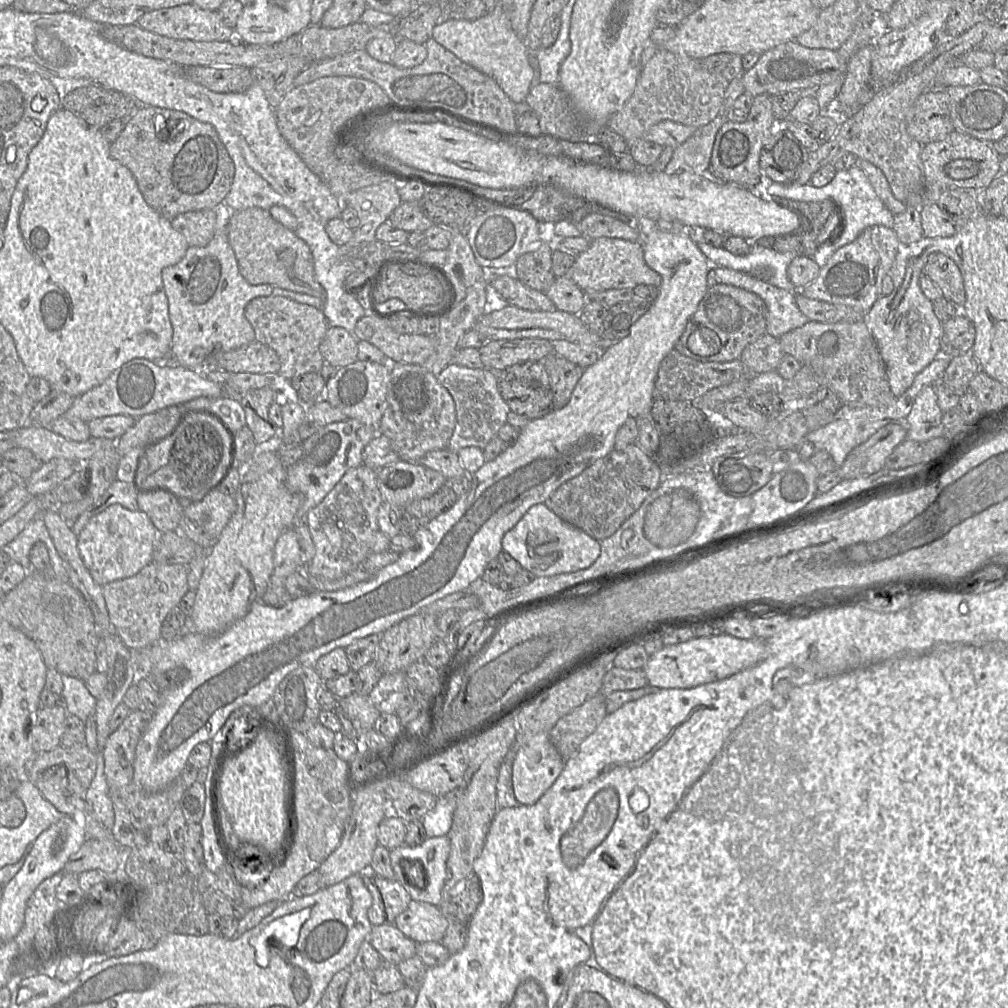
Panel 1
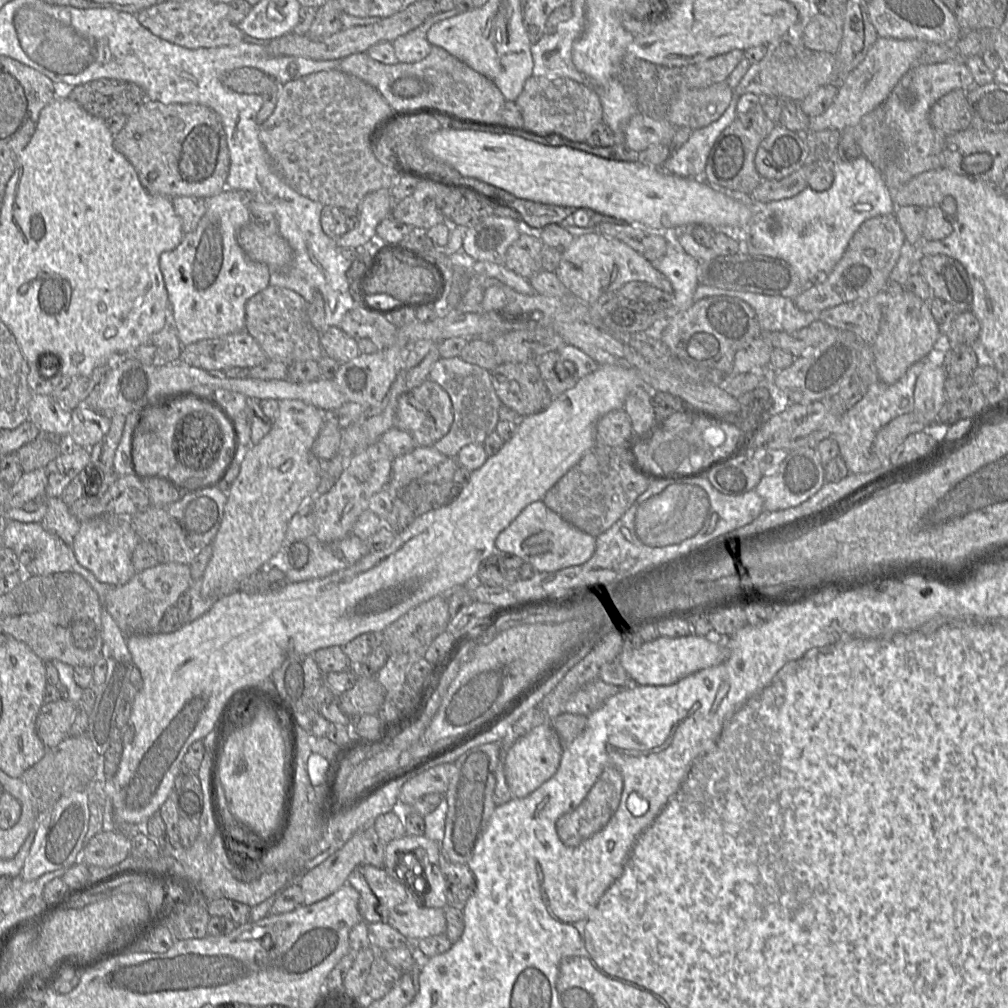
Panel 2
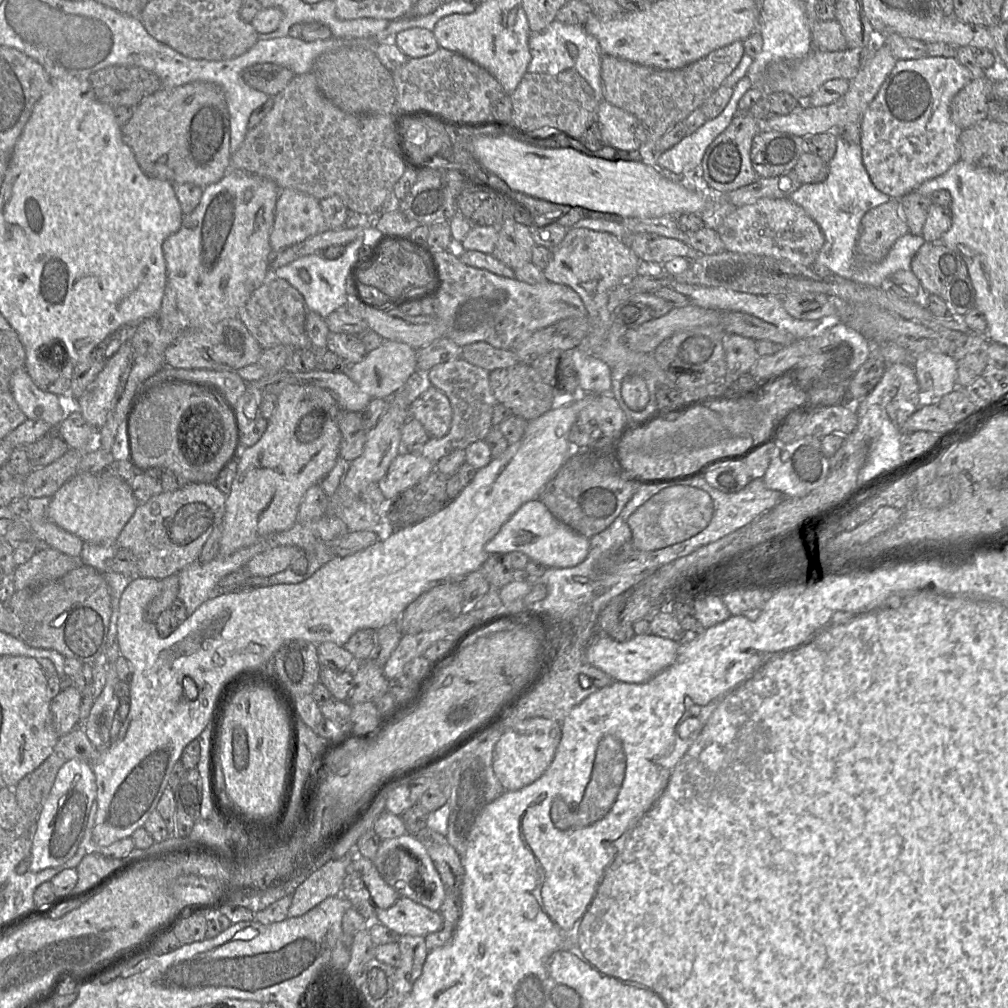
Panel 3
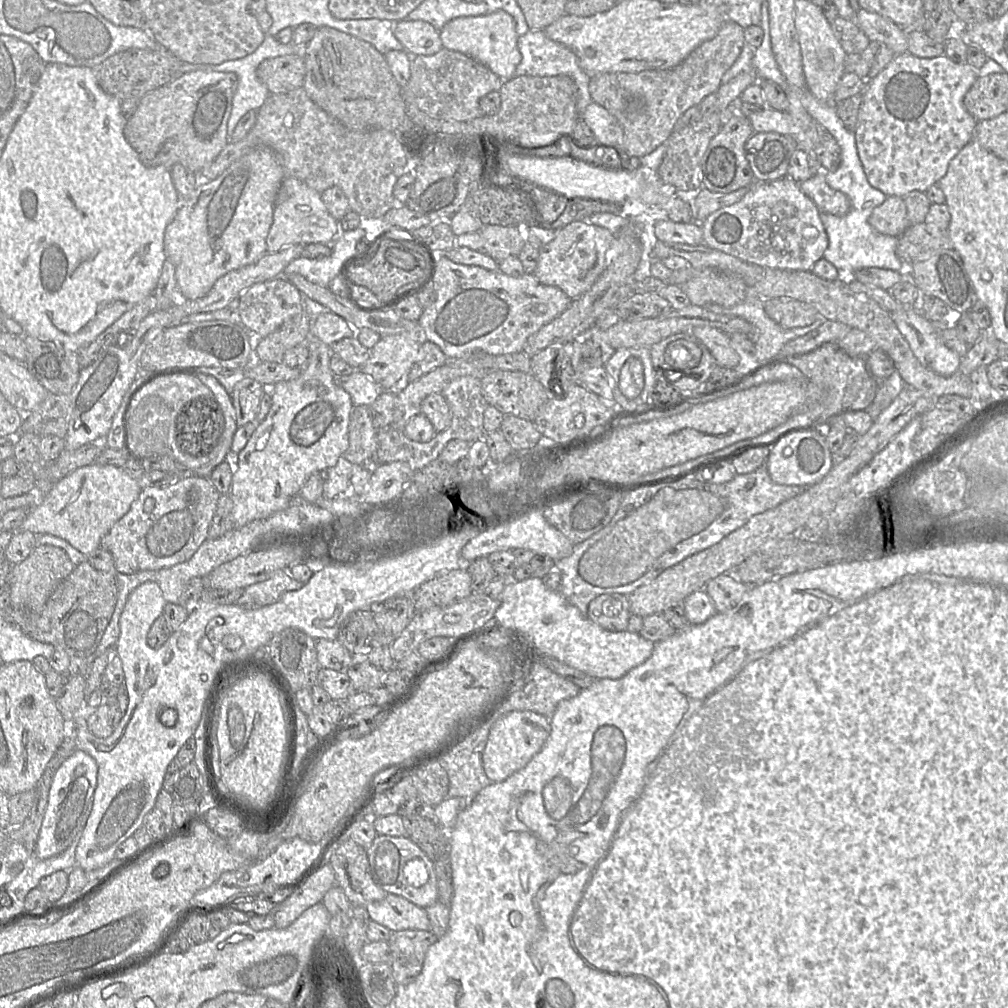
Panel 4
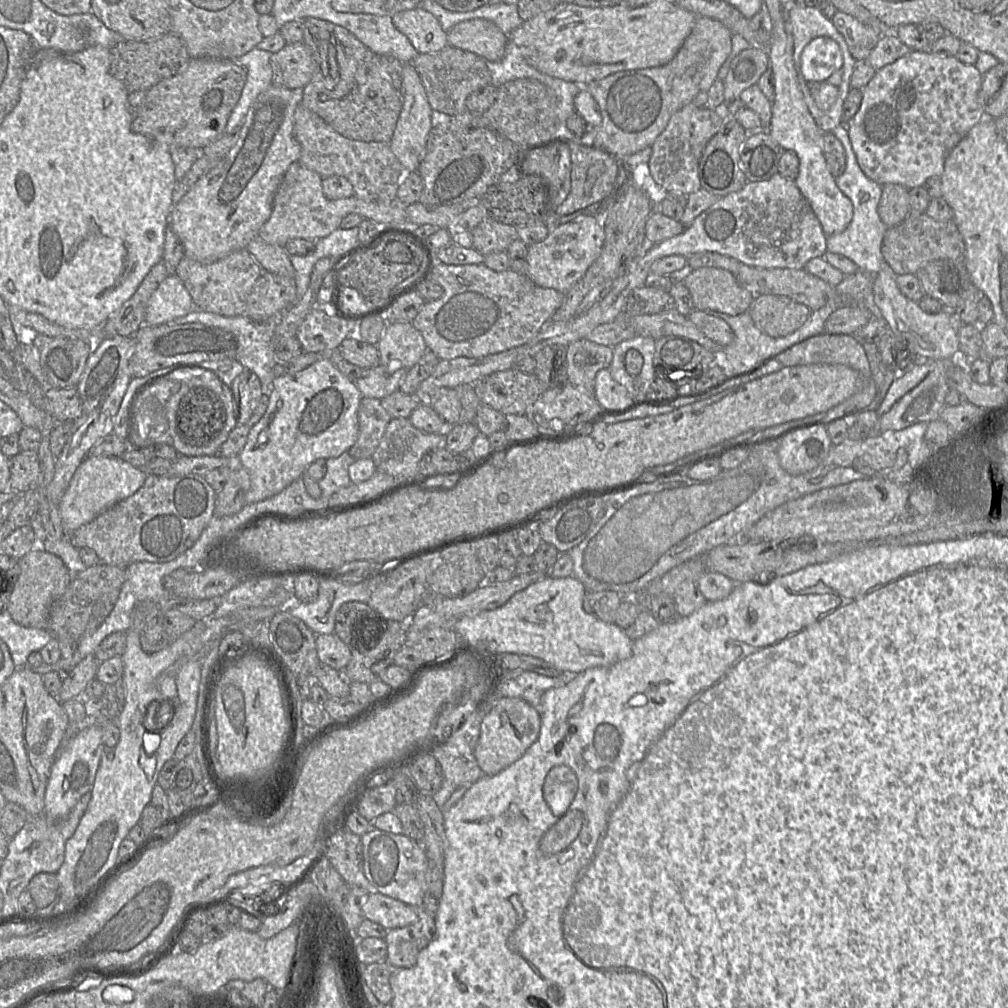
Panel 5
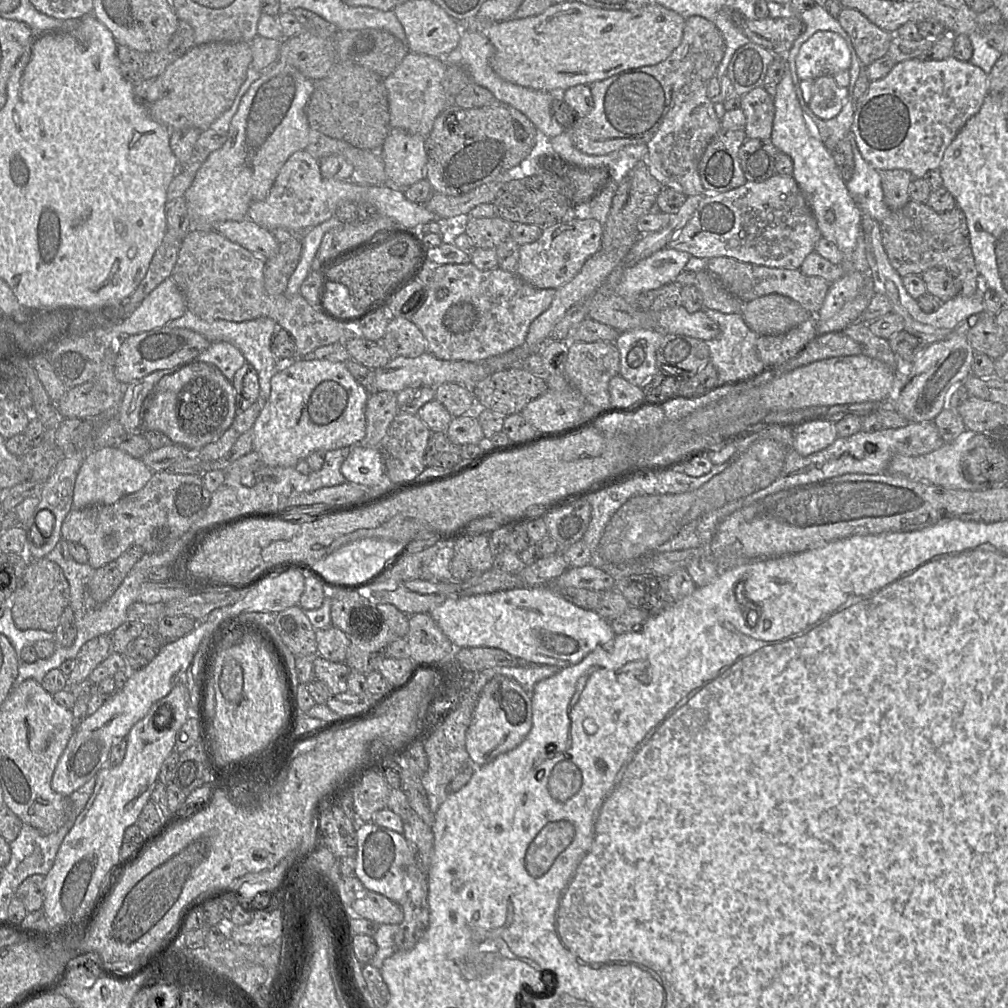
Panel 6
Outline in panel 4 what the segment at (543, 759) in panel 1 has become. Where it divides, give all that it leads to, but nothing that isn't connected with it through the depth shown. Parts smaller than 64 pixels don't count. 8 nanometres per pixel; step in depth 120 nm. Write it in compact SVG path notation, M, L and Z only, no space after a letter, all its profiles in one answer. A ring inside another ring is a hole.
M512 711L498 718L491 727L482 762L487 777L502 782L524 768L542 749L551 731L549 718L533 711Z

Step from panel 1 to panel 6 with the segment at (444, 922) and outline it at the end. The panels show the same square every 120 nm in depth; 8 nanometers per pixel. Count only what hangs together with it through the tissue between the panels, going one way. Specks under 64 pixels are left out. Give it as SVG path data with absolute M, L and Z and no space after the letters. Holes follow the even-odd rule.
M364 890L351 906L353 916L362 917L377 924L400 924L404 914L401 906L384 895Z

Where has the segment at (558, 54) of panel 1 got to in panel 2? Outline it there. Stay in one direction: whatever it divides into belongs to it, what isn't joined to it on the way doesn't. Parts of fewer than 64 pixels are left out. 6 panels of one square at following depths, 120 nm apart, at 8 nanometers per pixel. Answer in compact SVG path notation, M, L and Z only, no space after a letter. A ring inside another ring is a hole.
M572 17L558 25L554 34L544 34L542 38L535 44L531 45L531 54L533 58L533 76L547 77L550 79L555 78L570 78L576 82L583 84L590 84L594 89L598 90L599 87L593 84L584 74L579 72L572 61L572 46L584 32L585 22L576 23L572 22Z

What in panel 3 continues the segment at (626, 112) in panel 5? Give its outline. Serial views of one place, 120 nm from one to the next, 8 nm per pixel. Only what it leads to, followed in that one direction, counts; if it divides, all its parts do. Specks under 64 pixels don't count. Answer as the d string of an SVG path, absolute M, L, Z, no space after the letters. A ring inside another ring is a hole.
M735 41L710 52L680 69L656 69L604 55L601 66L603 99L634 115L647 134L647 146L657 141L675 124L700 107L734 71L744 55L743 41Z

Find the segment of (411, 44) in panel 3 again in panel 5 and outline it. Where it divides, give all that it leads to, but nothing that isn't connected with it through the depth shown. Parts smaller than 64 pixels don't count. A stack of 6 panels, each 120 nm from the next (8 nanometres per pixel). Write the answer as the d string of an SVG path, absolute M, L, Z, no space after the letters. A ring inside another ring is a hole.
M420 6L394 14L392 21L418 54L437 53L448 46L447 32L435 16Z

